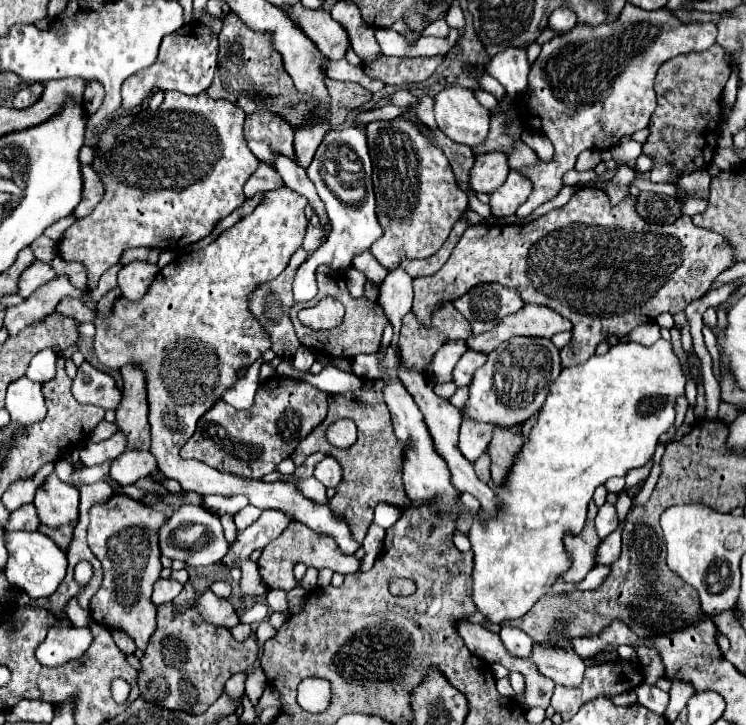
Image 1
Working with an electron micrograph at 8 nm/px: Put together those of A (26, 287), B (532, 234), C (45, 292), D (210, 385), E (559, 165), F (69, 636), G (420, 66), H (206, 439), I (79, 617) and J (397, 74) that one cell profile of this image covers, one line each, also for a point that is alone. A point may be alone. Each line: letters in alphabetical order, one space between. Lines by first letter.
A
B
C
D
E
F
G J
H
I

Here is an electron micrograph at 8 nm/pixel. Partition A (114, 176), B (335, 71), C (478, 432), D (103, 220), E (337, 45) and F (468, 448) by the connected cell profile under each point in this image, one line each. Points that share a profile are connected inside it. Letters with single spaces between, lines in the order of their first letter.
A D
B
C F
E

